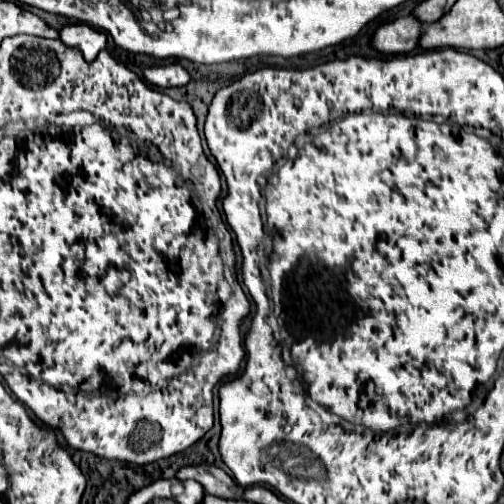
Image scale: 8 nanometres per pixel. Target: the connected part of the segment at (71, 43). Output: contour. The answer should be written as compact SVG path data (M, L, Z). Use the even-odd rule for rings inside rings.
M66 25L60 31L60 41L68 47L76 47L82 51L86 61L94 61L96 55L106 47L106 35L88 25Z

